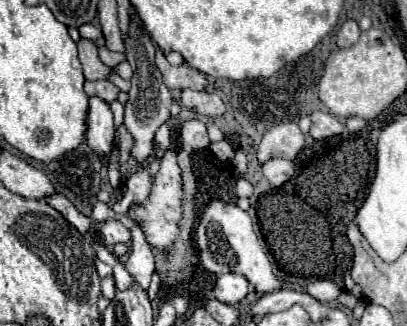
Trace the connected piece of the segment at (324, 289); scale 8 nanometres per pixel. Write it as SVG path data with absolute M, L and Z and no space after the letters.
M312 280L312 282L308 282L304 292L308 292L310 296L314 296L322 304L326 304L326 302L334 302L342 290L332 280Z

